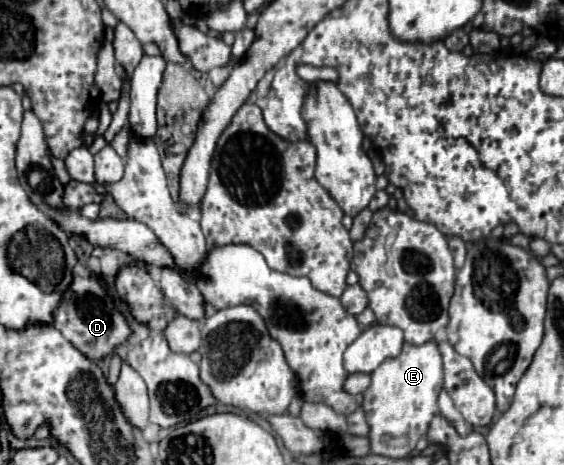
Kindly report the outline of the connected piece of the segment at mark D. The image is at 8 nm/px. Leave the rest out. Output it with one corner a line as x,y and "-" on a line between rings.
74,277
72,285
64,293
64,299
54,315
54,327
60,329
60,333
80,353
90,357
90,361
94,361
94,363
116,353
116,349
120,345
124,345
132,335
132,329
130,329
130,323
126,321
126,317
118,311
114,301
106,295
104,287
96,279
90,279
90,277
88,279

